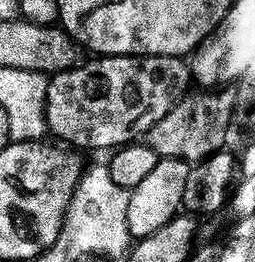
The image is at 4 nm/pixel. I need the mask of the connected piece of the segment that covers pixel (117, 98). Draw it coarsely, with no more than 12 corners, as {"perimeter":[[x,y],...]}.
{"perimeter":[[171,52],[51,75],[49,131],[81,151],[147,135],[190,86]]}

